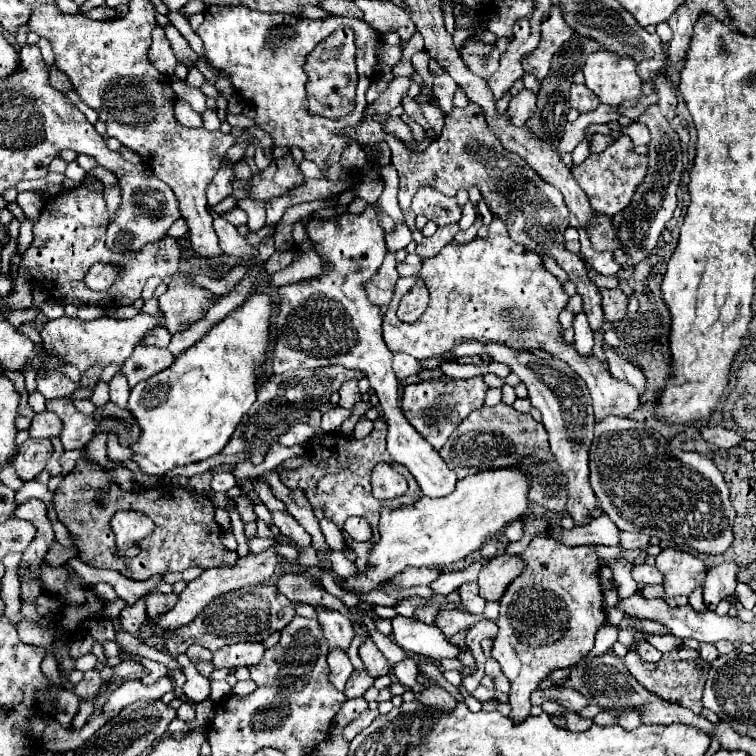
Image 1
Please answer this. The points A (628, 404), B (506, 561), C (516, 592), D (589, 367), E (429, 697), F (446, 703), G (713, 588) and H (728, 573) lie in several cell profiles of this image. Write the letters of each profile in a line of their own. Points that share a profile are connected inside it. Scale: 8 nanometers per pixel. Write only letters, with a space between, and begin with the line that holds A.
A D
B
C
E F
G H

